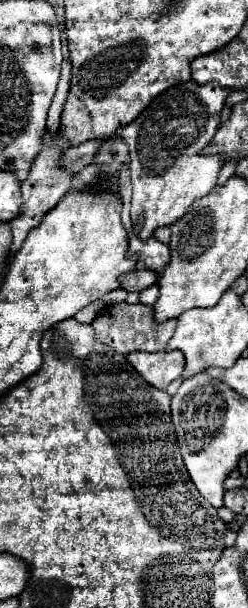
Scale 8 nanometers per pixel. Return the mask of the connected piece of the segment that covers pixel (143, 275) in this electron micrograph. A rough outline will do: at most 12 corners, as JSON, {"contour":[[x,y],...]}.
{"contour":[[133,270],[121,276],[121,288],[141,292],[157,282],[153,270]]}

